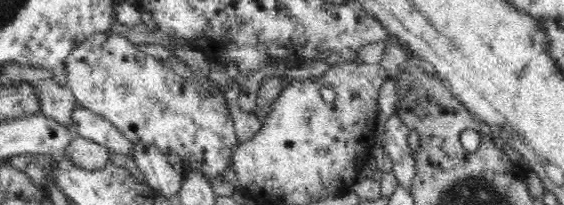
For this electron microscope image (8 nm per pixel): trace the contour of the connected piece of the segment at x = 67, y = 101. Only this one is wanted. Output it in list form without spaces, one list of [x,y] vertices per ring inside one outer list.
[[[53,79],[30,82],[41,100],[41,111],[45,117],[56,120],[70,130],[75,128],[72,115],[79,106],[68,86],[59,86]]]

